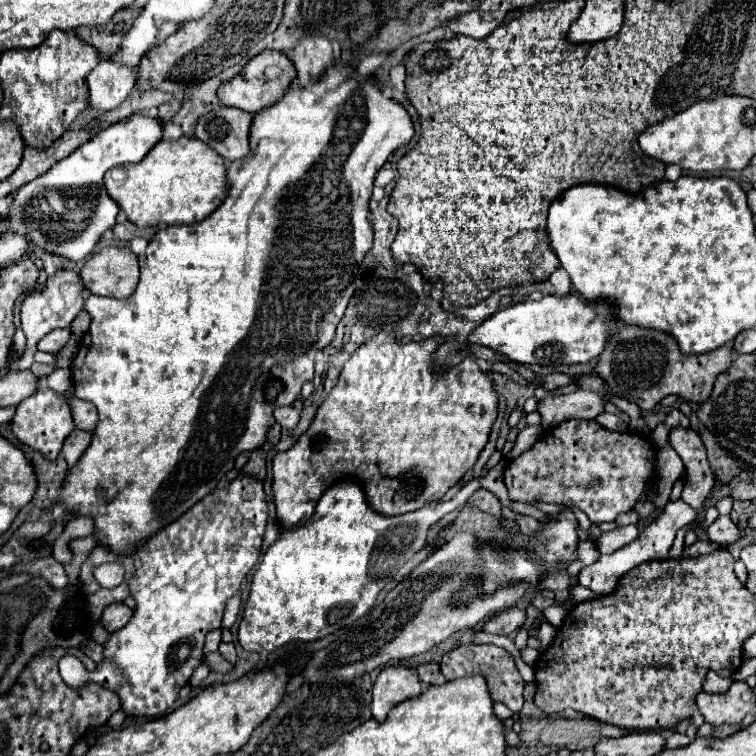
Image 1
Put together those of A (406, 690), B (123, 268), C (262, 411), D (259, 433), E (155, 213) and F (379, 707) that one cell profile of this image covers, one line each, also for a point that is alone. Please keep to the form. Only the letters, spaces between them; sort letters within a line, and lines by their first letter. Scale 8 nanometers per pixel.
A F
B
C D
E

